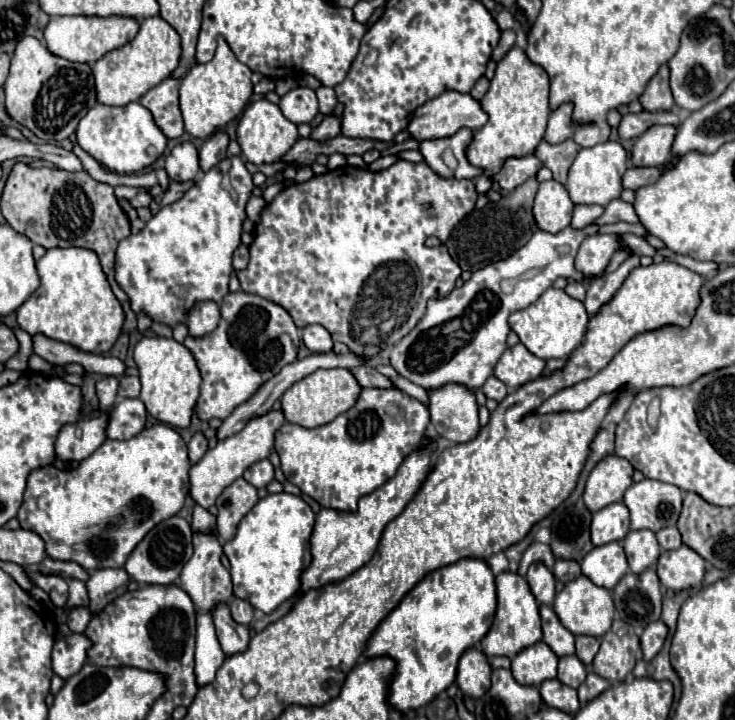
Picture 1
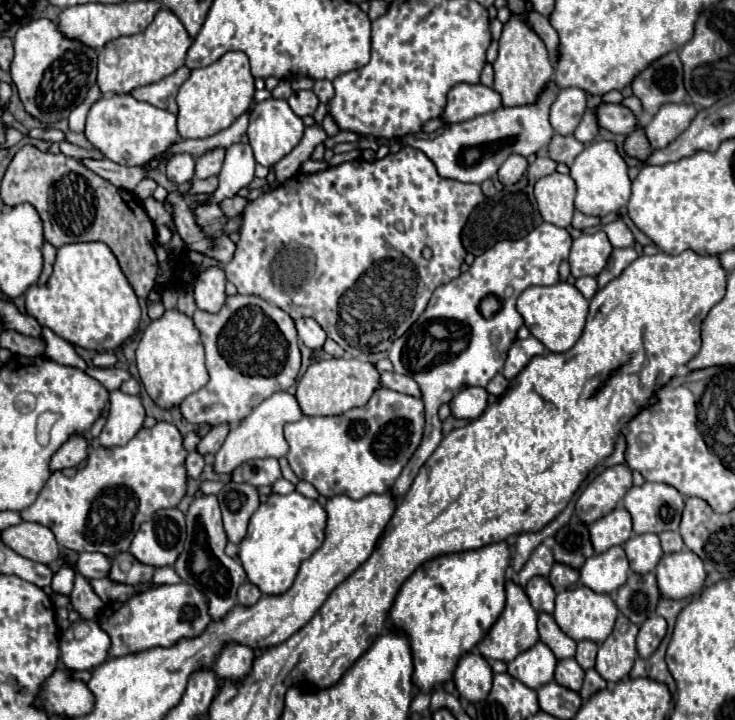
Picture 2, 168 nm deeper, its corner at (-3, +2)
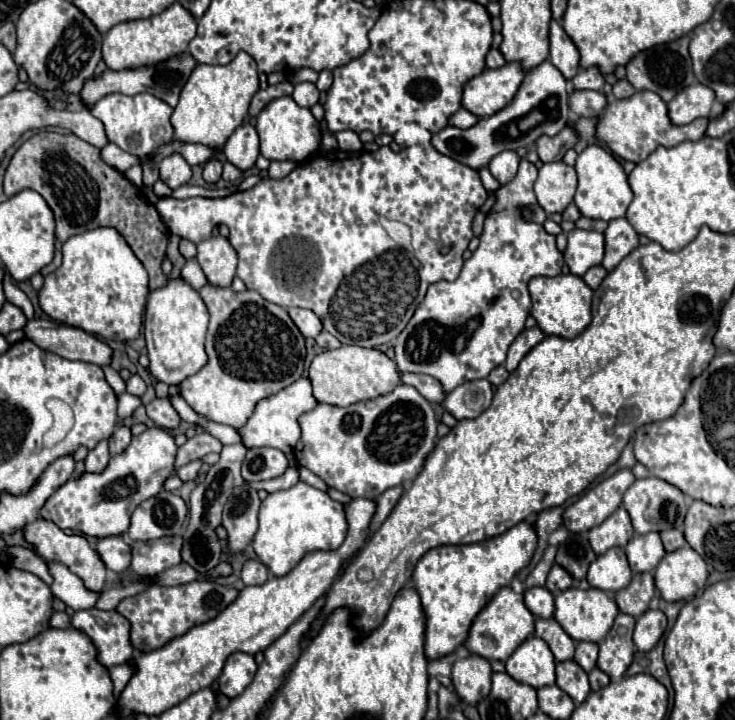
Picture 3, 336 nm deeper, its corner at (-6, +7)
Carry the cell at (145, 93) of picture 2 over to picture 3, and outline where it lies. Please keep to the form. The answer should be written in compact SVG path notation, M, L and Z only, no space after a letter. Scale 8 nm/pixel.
M183 51L181 55L175 55L175 57L169 57L167 61L161 61L157 65L149 65L149 67L139 67L139 69L123 69L123 71L111 71L111 69L105 69L99 77L91 75L81 91L79 91L79 97L81 101L85 103L87 109L91 109L99 99L103 99L105 95L111 95L111 93L123 93L123 95L137 95L137 93L151 93L159 99L163 99L165 103L169 103L171 107L177 105L179 101L179 93L183 89L183 85L187 83L191 71L195 69L197 61L193 59L193 55L189 51Z

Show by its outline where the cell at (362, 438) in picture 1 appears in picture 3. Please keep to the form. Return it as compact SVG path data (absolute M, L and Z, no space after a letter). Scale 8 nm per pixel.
M397 385L389 395L359 401L349 407L337 407L319 403L313 411L299 417L301 439L295 445L297 465L307 467L315 475L319 475L329 487L339 489L353 499L377 499L385 489L403 485L405 489L413 483L413 479L421 473L427 455L433 451L437 441L437 419L431 403L411 385Z

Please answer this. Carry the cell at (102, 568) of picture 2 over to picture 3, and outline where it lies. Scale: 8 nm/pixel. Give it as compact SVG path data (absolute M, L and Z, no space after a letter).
M123 535L103 537L103 539L99 539L95 549L99 551L107 569L111 569L115 573L123 573L123 571L129 569L129 565L131 565L131 545L125 541Z

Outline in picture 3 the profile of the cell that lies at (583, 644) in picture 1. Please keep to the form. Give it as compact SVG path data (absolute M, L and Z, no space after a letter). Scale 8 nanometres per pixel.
M579 641L577 643L577 649L575 649L575 663L585 669L587 673L591 669L595 669L595 663L597 663L597 645L595 643L589 643L589 641Z

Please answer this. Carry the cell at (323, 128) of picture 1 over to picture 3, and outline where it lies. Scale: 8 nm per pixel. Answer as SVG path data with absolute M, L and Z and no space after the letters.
M271 161L271 167L269 167L269 177L271 179L283 179L291 173L291 169L295 167L293 161Z

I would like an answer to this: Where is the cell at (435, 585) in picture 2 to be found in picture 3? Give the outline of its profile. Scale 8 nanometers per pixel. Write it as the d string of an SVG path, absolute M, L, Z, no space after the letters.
M521 521L503 535L471 545L441 545L429 549L419 559L413 571L413 585L421 595L427 615L425 653L429 659L449 655L463 643L471 617L475 617L475 613L479 613L501 587L511 585L513 577L529 565L535 547L537 533L533 523Z

